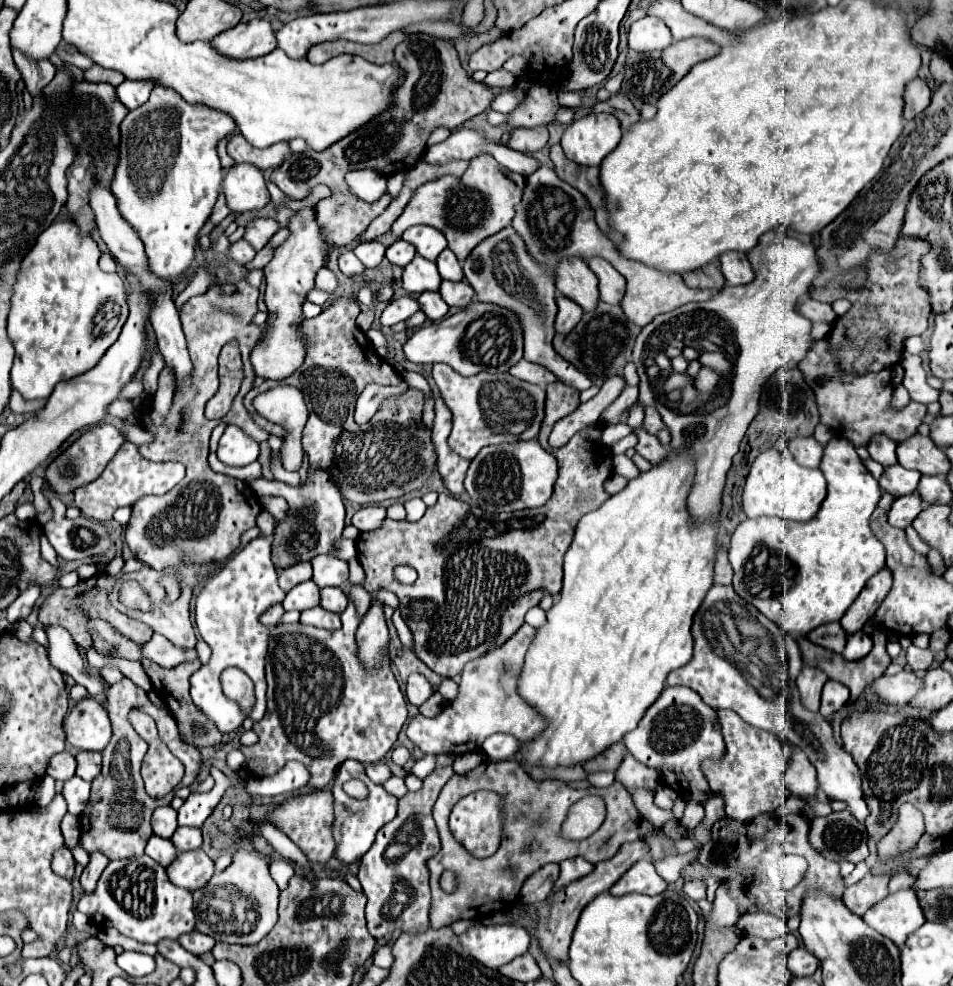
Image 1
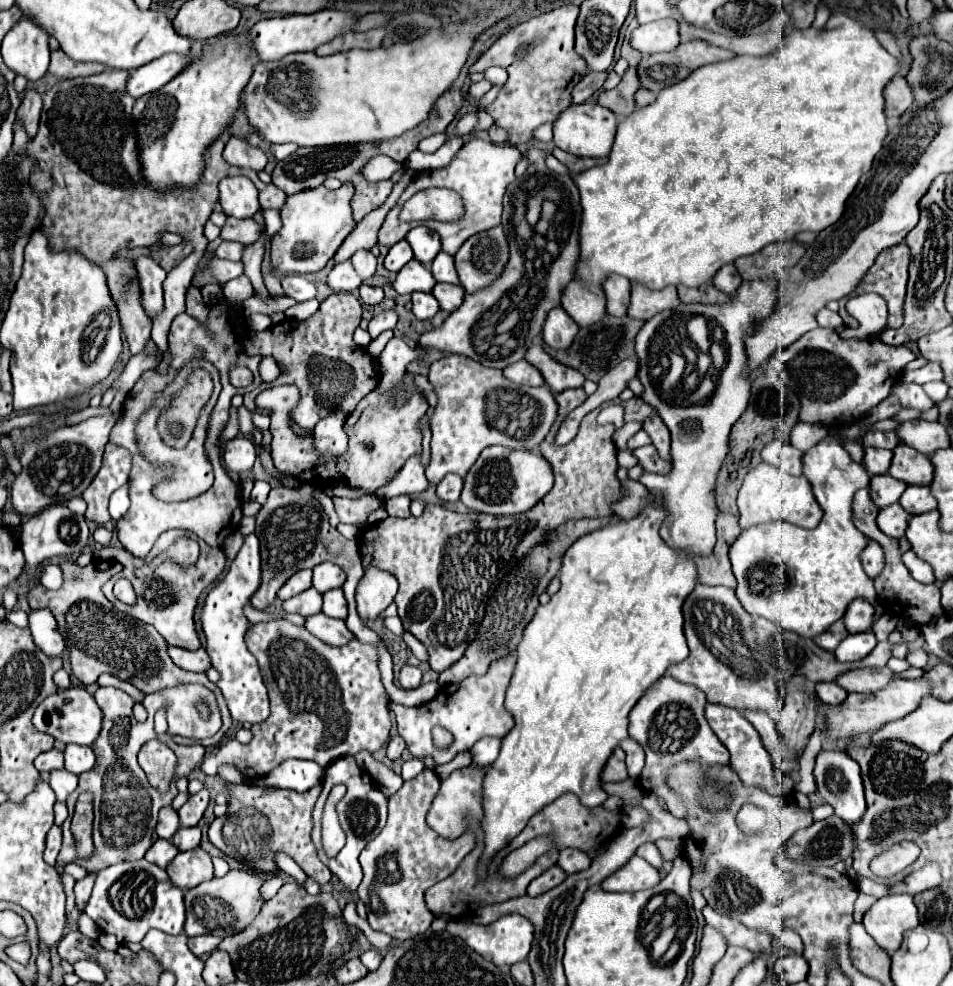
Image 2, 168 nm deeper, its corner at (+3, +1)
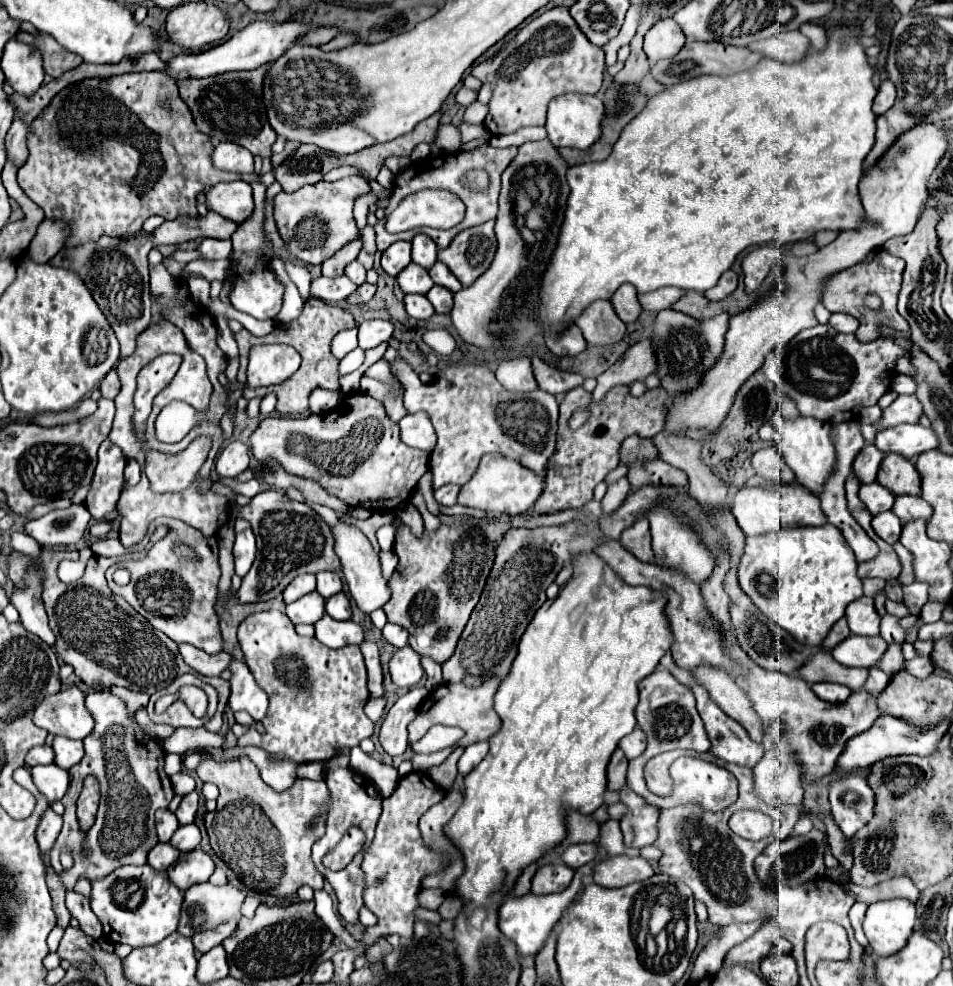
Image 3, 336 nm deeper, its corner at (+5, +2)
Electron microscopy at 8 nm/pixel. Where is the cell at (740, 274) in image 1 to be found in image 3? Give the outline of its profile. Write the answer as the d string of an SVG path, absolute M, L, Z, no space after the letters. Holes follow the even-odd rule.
M730 269L730 271L726 271L726 273L720 277L718 285L712 287L712 289L708 289L704 295L710 297L710 301L720 301L722 297L728 297L728 295L736 289L736 285L738 285L738 275Z

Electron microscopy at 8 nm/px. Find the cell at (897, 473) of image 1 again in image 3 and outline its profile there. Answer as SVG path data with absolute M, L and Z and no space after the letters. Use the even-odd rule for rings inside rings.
M878 481L874 483L866 483L860 487L860 499L866 503L868 511L872 515L878 515L882 511L888 511L892 509L892 503L894 503L894 493L890 489L886 489L884 485L880 485Z

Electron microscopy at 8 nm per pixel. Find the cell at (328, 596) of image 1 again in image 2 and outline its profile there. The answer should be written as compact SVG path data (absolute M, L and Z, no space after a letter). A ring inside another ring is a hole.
M334 588L334 590L330 590L330 592L324 594L322 612L324 612L326 616L346 620L346 616L348 616L348 606L346 606L346 598L344 598L342 588Z

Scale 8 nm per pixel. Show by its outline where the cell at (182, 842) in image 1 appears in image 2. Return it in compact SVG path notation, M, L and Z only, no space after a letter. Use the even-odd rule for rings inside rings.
M194 826L194 828L180 828L174 838L172 838L174 846L184 852L184 850L192 850L200 844L200 828Z

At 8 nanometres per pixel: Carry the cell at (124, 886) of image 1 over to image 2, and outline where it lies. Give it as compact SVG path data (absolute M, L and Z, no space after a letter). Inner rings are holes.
M146 860L120 862L96 874L86 914L102 932L114 934L120 944L142 942L146 932L152 928L176 936L184 930L184 892L174 886L166 870L156 864Z

